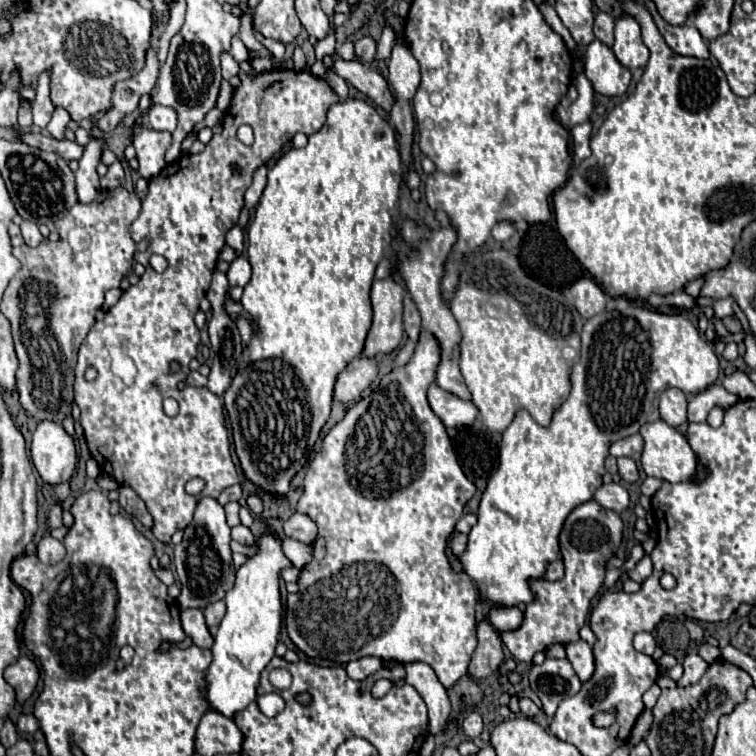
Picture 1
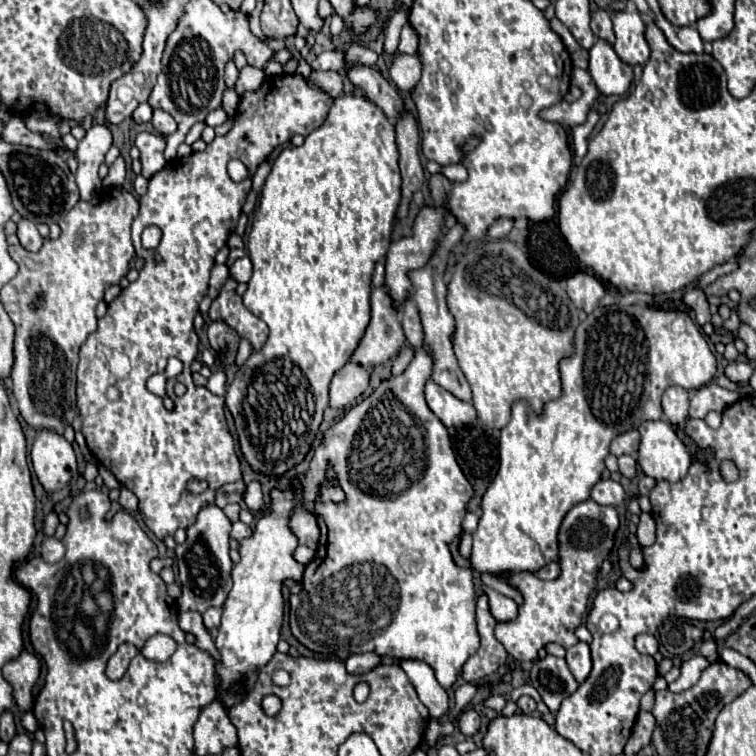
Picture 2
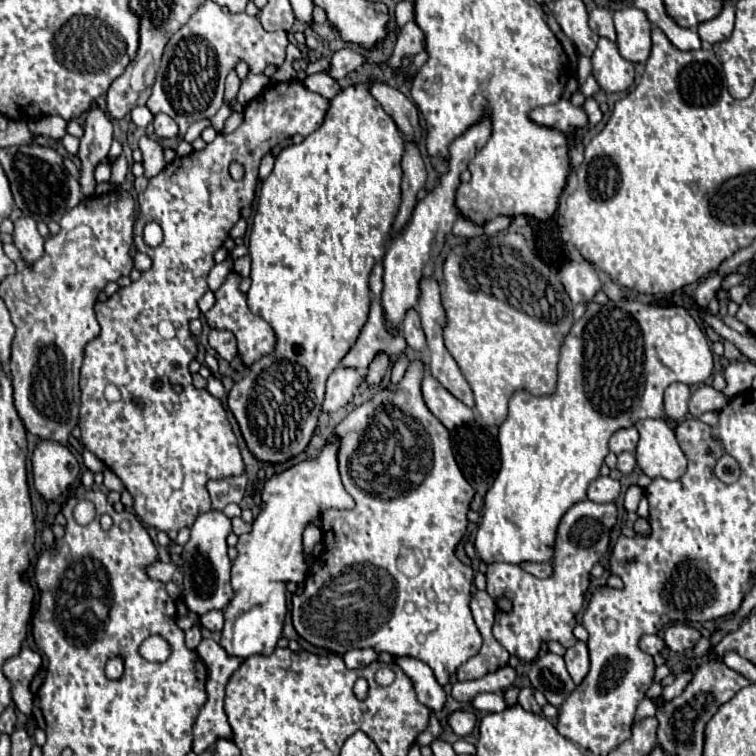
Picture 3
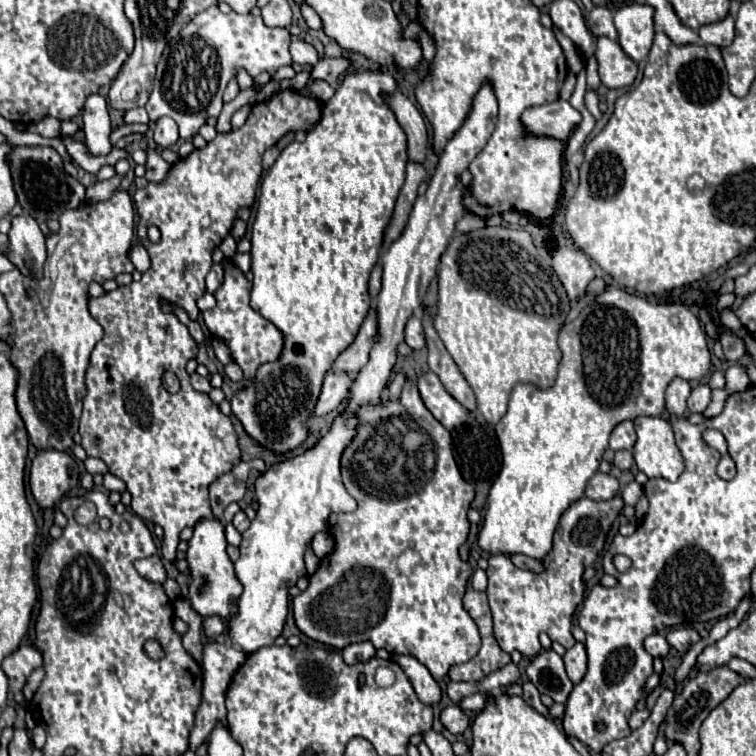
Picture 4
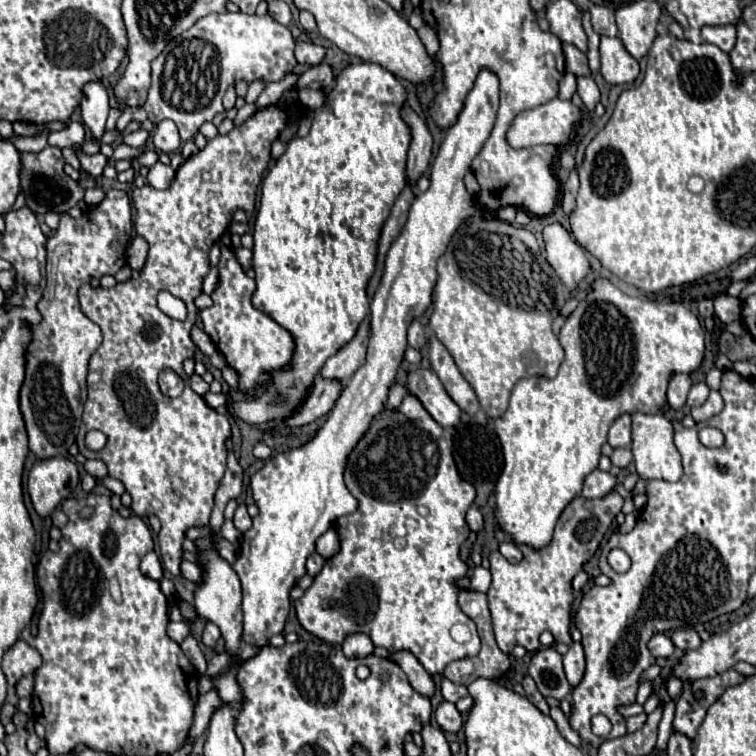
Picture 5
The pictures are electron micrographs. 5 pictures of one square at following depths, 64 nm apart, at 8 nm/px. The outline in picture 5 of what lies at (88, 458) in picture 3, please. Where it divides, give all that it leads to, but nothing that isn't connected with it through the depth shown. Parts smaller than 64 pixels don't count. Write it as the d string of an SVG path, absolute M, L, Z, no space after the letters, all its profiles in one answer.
M86 460L86 464L84 464L84 468L86 468L86 472L90 474L90 476L94 476L94 478L98 478L98 480L102 480L104 476L106 476L106 464L102 462L102 460Z

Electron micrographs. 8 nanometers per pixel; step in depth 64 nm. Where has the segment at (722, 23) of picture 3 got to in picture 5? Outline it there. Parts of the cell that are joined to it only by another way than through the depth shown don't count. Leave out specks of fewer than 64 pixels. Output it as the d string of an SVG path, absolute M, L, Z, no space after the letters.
M704 26L702 38L710 44L716 44L722 52L730 52L736 44L736 26Z

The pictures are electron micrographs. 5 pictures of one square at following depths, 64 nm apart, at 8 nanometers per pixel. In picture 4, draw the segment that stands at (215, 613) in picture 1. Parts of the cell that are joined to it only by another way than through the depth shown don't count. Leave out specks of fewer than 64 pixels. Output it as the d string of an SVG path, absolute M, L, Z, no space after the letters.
M216 616L204 618L202 628L204 628L204 634L208 636L208 640L214 640L214 638L218 638L224 632L224 622L220 618L216 618Z

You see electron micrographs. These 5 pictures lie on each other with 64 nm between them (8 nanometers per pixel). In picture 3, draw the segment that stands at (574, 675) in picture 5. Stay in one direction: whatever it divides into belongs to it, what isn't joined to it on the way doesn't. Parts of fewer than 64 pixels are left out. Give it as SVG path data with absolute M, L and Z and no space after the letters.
M576 642L572 648L566 650L564 660L566 660L566 668L568 668L572 680L574 680L576 684L580 684L580 682L584 680L584 676L588 674L588 668L590 668L586 644L584 644L584 642Z

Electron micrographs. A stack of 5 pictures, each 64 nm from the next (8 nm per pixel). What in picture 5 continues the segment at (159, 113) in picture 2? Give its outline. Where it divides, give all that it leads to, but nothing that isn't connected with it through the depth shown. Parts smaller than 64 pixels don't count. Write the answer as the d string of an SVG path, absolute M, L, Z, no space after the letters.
M162 120L156 126L154 146L160 152L164 152L164 154L172 154L172 152L176 152L182 146L182 140L178 136L178 128L176 128L176 124L172 120Z

